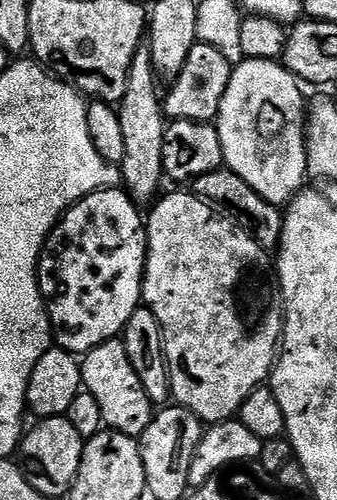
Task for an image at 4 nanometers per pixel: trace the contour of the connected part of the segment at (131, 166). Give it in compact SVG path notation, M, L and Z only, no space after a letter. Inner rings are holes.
M145 40L135 50L127 76L126 92L118 103L119 120L126 150L123 160L118 164L123 187L128 196L138 204L145 204L158 190L160 180L164 178L162 162L162 144L165 142L166 118L163 113L158 80L153 68L153 56Z

